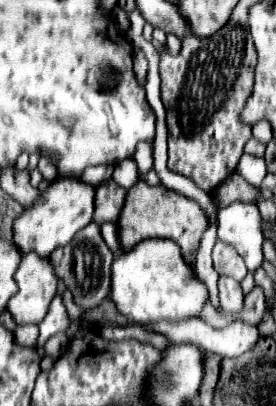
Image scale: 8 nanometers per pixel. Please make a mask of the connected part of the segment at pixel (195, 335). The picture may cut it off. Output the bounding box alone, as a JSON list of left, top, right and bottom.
[150,320,260,358]

